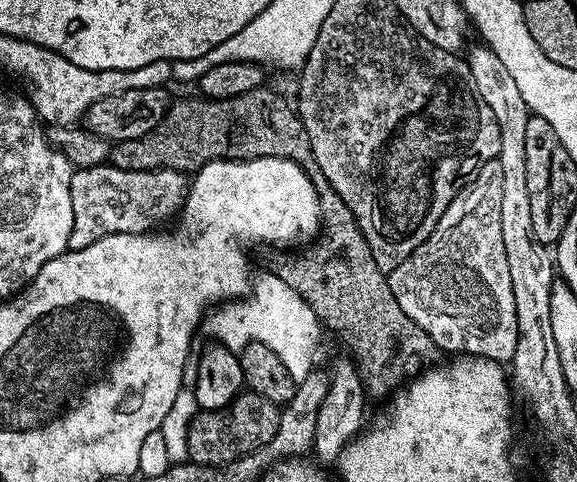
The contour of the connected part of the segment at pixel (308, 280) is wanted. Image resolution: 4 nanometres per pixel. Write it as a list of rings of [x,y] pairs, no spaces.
[[[269,86],[252,88],[239,98],[227,98],[226,100],[181,100],[170,103],[169,110],[163,122],[155,126],[143,138],[123,140],[114,143],[111,148],[111,163],[119,170],[159,170],[170,168],[182,174],[196,173],[212,160],[254,160],[255,158],[283,158],[295,162],[308,174],[317,191],[317,197],[321,203],[321,227],[316,237],[314,248],[306,247],[302,256],[293,256],[290,260],[282,262],[275,268],[276,275],[287,282],[297,293],[305,299],[307,306],[315,310],[318,320],[326,329],[338,328],[347,339],[353,343],[352,355],[364,384],[364,391],[370,397],[384,401],[392,397],[398,388],[418,375],[426,366],[432,365],[439,355],[439,349],[433,339],[407,314],[403,314],[403,306],[395,302],[395,294],[391,294],[389,277],[387,273],[375,262],[375,254],[371,254],[371,246],[367,238],[363,238],[363,230],[359,230],[359,222],[355,222],[355,214],[339,198],[339,194],[327,182],[327,174],[319,170],[319,162],[315,162],[315,154],[311,150],[311,142],[307,130],[303,126],[301,117],[298,116],[296,107],[289,104],[277,92],[272,92]]]

